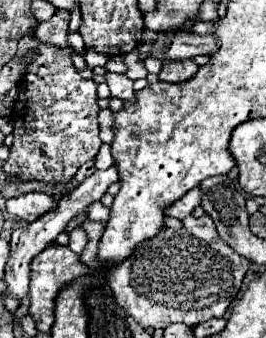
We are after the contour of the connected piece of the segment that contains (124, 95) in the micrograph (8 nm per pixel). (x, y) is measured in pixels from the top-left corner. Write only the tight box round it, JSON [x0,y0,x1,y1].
[105,73,133,101]

